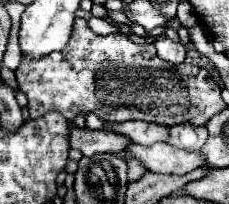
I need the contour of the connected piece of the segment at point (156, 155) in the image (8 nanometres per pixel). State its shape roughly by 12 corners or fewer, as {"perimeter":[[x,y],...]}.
{"perimeter":[[130,143],[124,159],[152,173],[184,175],[204,165],[200,153],[168,143]]}

